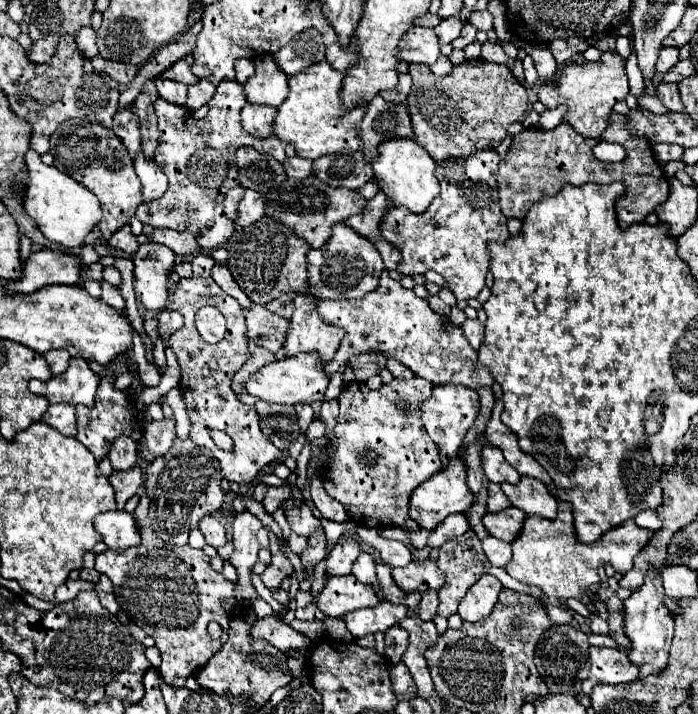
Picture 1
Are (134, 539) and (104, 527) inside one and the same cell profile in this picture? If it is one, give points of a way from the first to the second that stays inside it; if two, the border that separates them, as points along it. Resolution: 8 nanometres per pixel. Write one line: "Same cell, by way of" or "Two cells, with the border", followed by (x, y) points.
Same cell, by way of (110, 519)

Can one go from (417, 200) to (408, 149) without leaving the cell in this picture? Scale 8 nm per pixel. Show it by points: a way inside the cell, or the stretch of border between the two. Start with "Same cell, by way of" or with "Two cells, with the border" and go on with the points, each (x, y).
Same cell, by way of (407, 175)

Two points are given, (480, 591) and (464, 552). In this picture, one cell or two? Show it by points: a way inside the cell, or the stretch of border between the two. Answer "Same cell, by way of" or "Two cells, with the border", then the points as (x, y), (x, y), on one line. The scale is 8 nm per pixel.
Two cells, with the border (457, 612), (460, 601), (464, 599), (468, 589), (478, 579), (490, 574)

